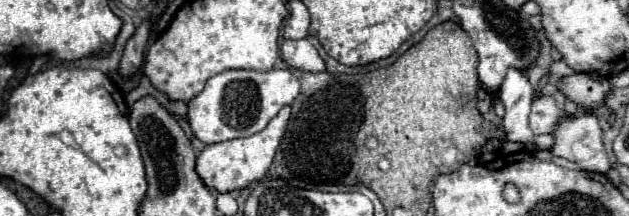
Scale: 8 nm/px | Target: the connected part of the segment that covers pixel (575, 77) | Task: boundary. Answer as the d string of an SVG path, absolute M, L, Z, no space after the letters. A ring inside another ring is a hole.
M573 73L573 75L567 75L559 81L559 91L567 99L577 103L583 111L591 111L605 97L611 95L613 87L611 87L609 79L597 81L587 73Z

